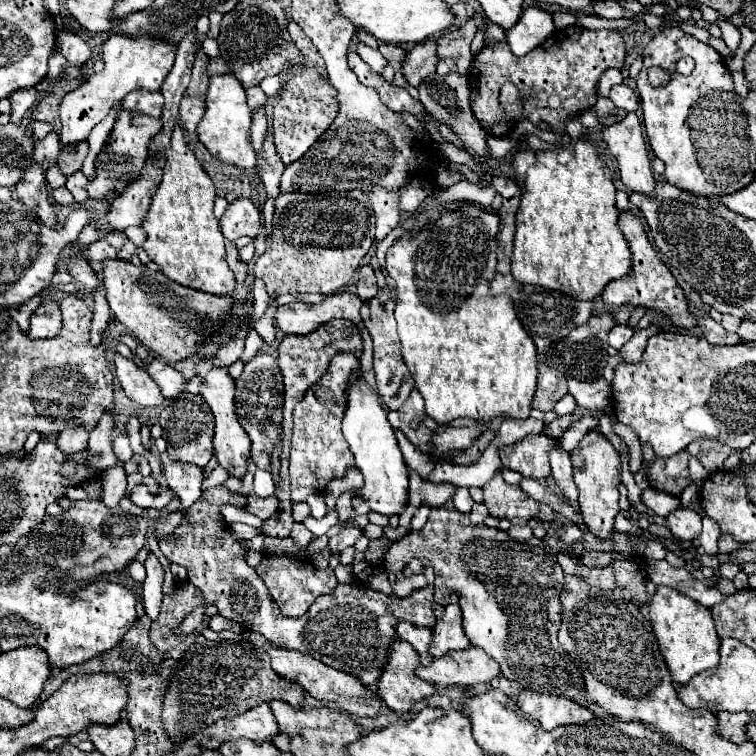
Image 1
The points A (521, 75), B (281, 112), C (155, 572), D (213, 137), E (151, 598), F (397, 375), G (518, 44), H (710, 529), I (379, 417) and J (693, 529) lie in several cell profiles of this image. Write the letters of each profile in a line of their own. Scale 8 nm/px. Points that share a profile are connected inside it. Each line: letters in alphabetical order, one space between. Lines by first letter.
A
B
C E
D
F
G
H
I
J

